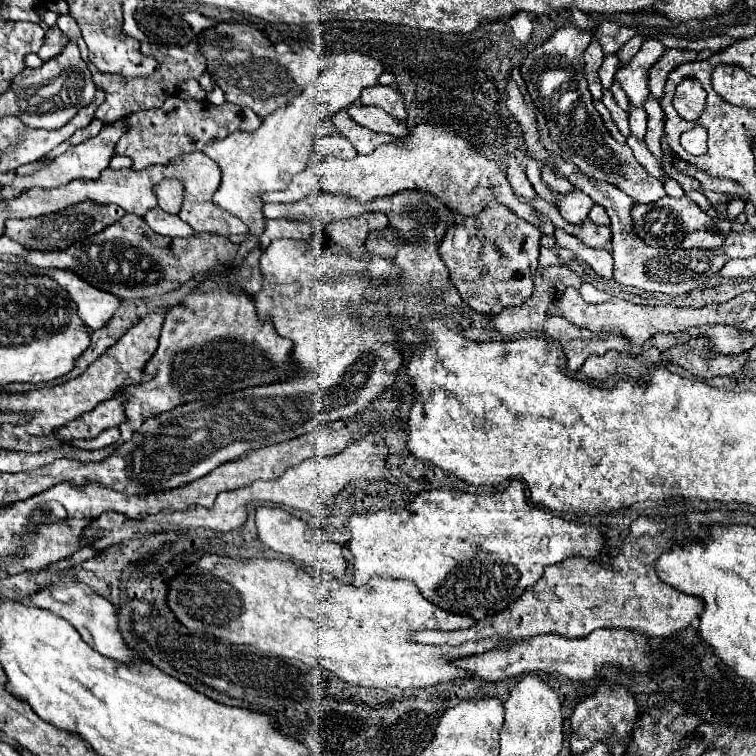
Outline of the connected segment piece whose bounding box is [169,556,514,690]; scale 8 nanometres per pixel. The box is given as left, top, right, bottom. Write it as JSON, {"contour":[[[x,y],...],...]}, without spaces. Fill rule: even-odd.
{"contour":[[[203,556],[197,564],[191,564],[187,566],[187,570],[179,576],[175,576],[171,582],[169,582],[169,608],[173,610],[173,614],[177,616],[177,620],[191,632],[207,632],[207,634],[213,634],[217,638],[223,638],[223,640],[229,640],[231,644],[249,644],[249,646],[255,646],[259,648],[261,652],[265,654],[273,654],[273,656],[279,656],[279,658],[295,658],[295,660],[301,660],[305,662],[307,666],[321,666],[333,674],[337,674],[341,680],[349,682],[349,684],[357,684],[357,686],[367,686],[376,690],[387,690],[389,686],[397,686],[401,690],[409,690],[409,688],[420,689],[427,688],[427,686],[435,686],[439,682],[449,682],[449,680],[459,680],[459,678],[471,678],[469,672],[453,666],[451,660],[459,660],[463,656],[471,656],[475,654],[482,654],[486,651],[494,648],[508,647],[514,644],[514,641],[508,639],[501,639],[497,636],[478,640],[469,641],[459,646],[465,649],[457,650],[457,648],[445,648],[445,654],[431,654],[431,648],[429,646],[421,646],[417,642],[411,640],[411,634],[417,632],[417,630],[463,630],[471,628],[475,624],[473,618],[467,618],[467,616],[459,616],[459,614],[451,614],[435,604],[431,604],[427,598],[423,598],[419,594],[419,588],[411,582],[411,580],[391,580],[391,578],[373,578],[367,586],[349,586],[349,584],[343,584],[341,580],[335,580],[335,578],[323,578],[323,576],[311,576],[309,572],[305,572],[303,568],[295,566],[293,562],[289,560],[263,560],[263,558],[255,558],[255,560],[235,560],[235,558],[221,558],[221,556]]]}

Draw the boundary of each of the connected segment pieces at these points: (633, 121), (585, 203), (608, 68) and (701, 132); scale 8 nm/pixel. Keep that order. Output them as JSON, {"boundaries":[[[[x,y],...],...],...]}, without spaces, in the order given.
{"boundaries":[[[[629,104],[629,128],[637,138],[643,140],[645,130],[647,130],[647,114],[643,108]]],[[[573,190],[569,194],[561,194],[559,196],[559,212],[561,216],[571,222],[571,224],[581,224],[587,218],[587,208],[593,206],[591,198],[587,194],[583,194],[581,190]]],[[[607,56],[599,68],[599,78],[603,82],[603,88],[611,88],[613,84],[613,78],[615,78],[615,72],[619,70],[619,60],[617,56]]],[[[693,126],[691,130],[681,134],[681,146],[689,154],[697,154],[705,150],[705,128],[703,126]]]]}

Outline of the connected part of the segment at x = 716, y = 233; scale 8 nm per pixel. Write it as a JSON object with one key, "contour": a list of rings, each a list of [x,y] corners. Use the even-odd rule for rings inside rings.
{"contour":[[[665,196],[663,202],[657,204],[635,204],[633,208],[633,224],[639,238],[643,238],[649,246],[661,248],[699,248],[699,250],[717,250],[723,246],[725,236],[731,232],[735,222],[745,222],[743,214],[735,220],[721,220],[707,216],[695,202],[687,196],[683,198],[669,198]]]}

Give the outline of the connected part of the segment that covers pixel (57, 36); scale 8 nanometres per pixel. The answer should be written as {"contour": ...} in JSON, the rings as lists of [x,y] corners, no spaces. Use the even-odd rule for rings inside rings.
{"contour":[[[49,28],[47,30],[47,38],[45,38],[45,44],[39,48],[39,52],[37,52],[37,56],[45,62],[45,60],[51,60],[51,58],[55,58],[61,50],[63,50],[63,46],[69,42],[69,38],[59,30],[59,28]]]}

